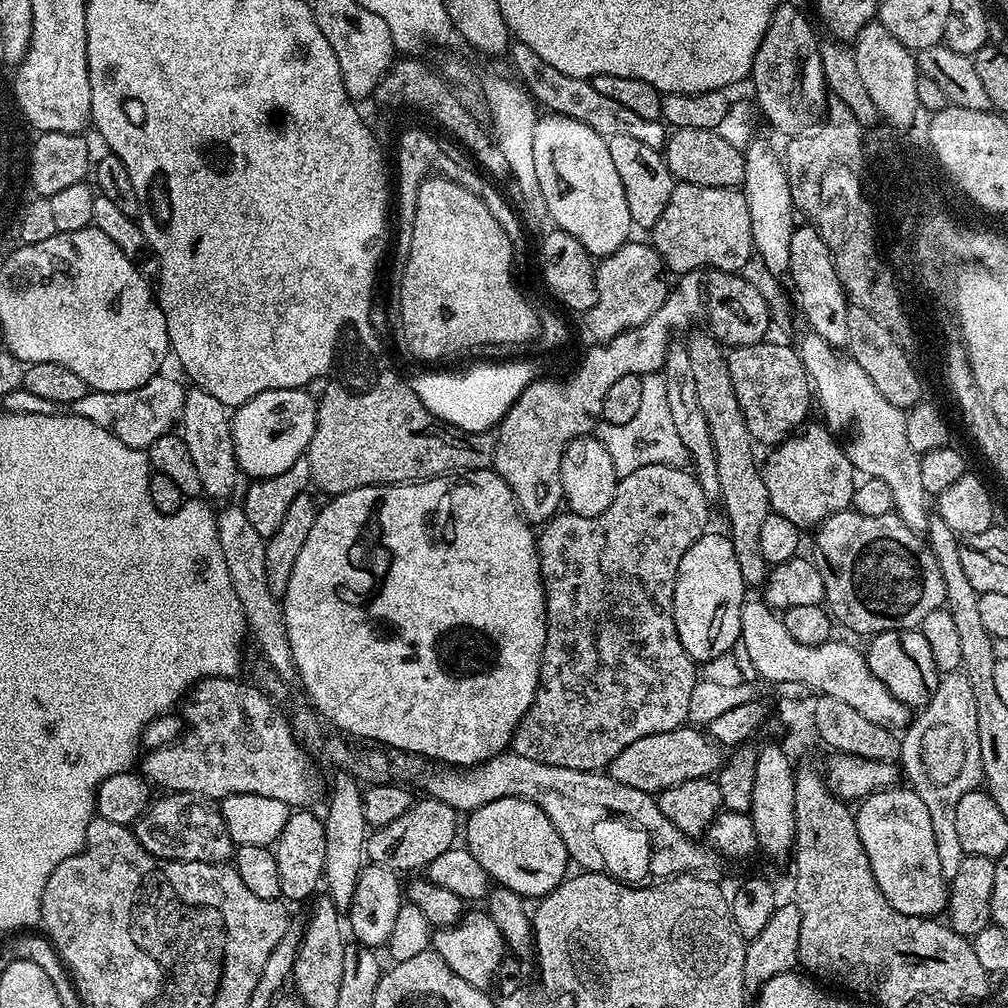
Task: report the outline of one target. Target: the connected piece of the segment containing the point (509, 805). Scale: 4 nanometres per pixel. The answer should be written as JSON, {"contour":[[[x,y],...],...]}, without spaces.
{"contour":[[[517,796],[495,800],[477,808],[467,820],[466,847],[497,885],[523,898],[543,898],[569,875],[568,851],[558,830],[554,830],[554,822],[529,800],[519,800]]]}

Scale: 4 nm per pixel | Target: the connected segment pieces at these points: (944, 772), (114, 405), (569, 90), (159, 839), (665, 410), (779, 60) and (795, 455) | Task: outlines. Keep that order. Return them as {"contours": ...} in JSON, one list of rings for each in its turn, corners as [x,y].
{"contours":[[[[944,674],[940,677],[940,685],[931,693],[924,713],[917,715],[909,723],[900,740],[899,761],[902,772],[913,792],[916,792],[922,802],[926,802],[926,810],[930,810],[930,822],[936,832],[936,845],[940,851],[940,872],[945,881],[950,882],[954,874],[958,874],[958,866],[962,866],[962,858],[966,853],[962,850],[962,842],[958,838],[956,811],[958,802],[966,798],[966,794],[977,791],[984,778],[982,766],[982,746],[978,746],[978,706],[976,695],[970,686],[967,675]]],[[[164,375],[151,376],[145,384],[134,390],[89,391],[88,395],[70,406],[71,411],[82,418],[90,418],[90,422],[98,426],[107,428],[126,446],[146,450],[158,438],[173,431],[183,417],[185,385],[182,386],[178,381]]],[[[519,42],[511,45],[511,56],[513,70],[520,75],[521,82],[528,87],[527,95],[533,101],[536,99],[549,113],[574,118],[590,126],[590,130],[594,130],[605,138],[616,135],[619,129],[630,134],[630,138],[638,138],[638,142],[646,142],[646,146],[657,150],[663,149],[668,143],[669,129],[660,120],[647,120],[634,114],[634,110],[626,110],[626,106],[618,106],[618,102],[613,102],[598,90],[594,90],[591,79],[562,74],[562,70],[554,70],[550,62],[542,62],[542,58],[538,58],[538,54],[530,50],[530,46]]],[[[192,792],[164,794],[151,805],[149,811],[137,819],[134,831],[148,852],[155,856],[163,856],[165,860],[185,860],[186,862],[206,862],[207,864],[223,864],[234,856],[234,845],[230,838],[230,830],[226,830],[226,822],[220,813],[220,805],[215,799],[199,796]]],[[[649,374],[644,377],[642,402],[638,406],[638,414],[634,414],[630,422],[625,424],[605,423],[603,427],[602,441],[609,450],[617,473],[627,474],[647,464],[679,465],[683,461],[680,459],[686,456],[682,440],[674,428],[663,375]]],[[[788,2],[776,7],[770,18],[770,26],[756,51],[751,80],[761,114],[778,131],[804,134],[811,124],[820,123],[828,107],[830,93],[828,83],[824,81],[820,44],[802,9]]],[[[805,427],[779,449],[781,458],[788,463],[788,500],[781,502],[778,512],[801,530],[819,526],[836,512],[845,511],[858,483],[849,453],[845,449],[843,452],[827,432],[829,429],[824,428]]]]}

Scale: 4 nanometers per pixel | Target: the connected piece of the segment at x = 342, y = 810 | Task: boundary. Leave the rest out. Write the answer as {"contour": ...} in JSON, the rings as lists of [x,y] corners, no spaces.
{"contour":[[[343,775],[336,780],[332,798],[328,802],[328,816],[323,817],[326,830],[326,866],[323,883],[326,885],[327,896],[334,902],[334,906],[341,914],[347,913],[352,905],[358,878],[368,860],[368,837],[370,835],[368,823],[362,814],[361,785],[351,775]]]}

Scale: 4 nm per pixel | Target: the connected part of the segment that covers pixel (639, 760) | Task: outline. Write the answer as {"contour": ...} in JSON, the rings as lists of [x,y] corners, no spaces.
{"contour":[[[681,726],[669,732],[638,738],[638,742],[630,742],[626,750],[615,756],[606,772],[618,782],[634,786],[634,790],[642,790],[645,794],[659,794],[687,780],[715,777],[725,767],[724,752],[725,749],[699,727]]]}

